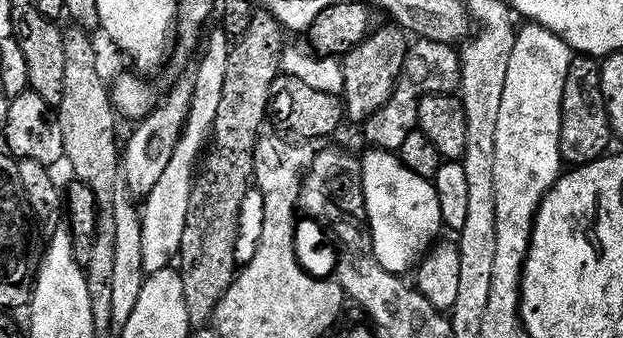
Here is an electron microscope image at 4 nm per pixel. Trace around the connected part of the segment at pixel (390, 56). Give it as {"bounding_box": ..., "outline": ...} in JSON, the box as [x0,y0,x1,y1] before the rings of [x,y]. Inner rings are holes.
{"bounding_box":[341,26,409,125],"outline":[[[386,26],[372,30],[360,47],[354,47],[341,59],[344,71],[344,91],[341,98],[345,104],[346,118],[350,122],[352,119],[356,125],[366,123],[369,117],[373,117],[373,113],[384,107],[389,97],[393,97],[403,72],[409,36],[402,27]]]}

